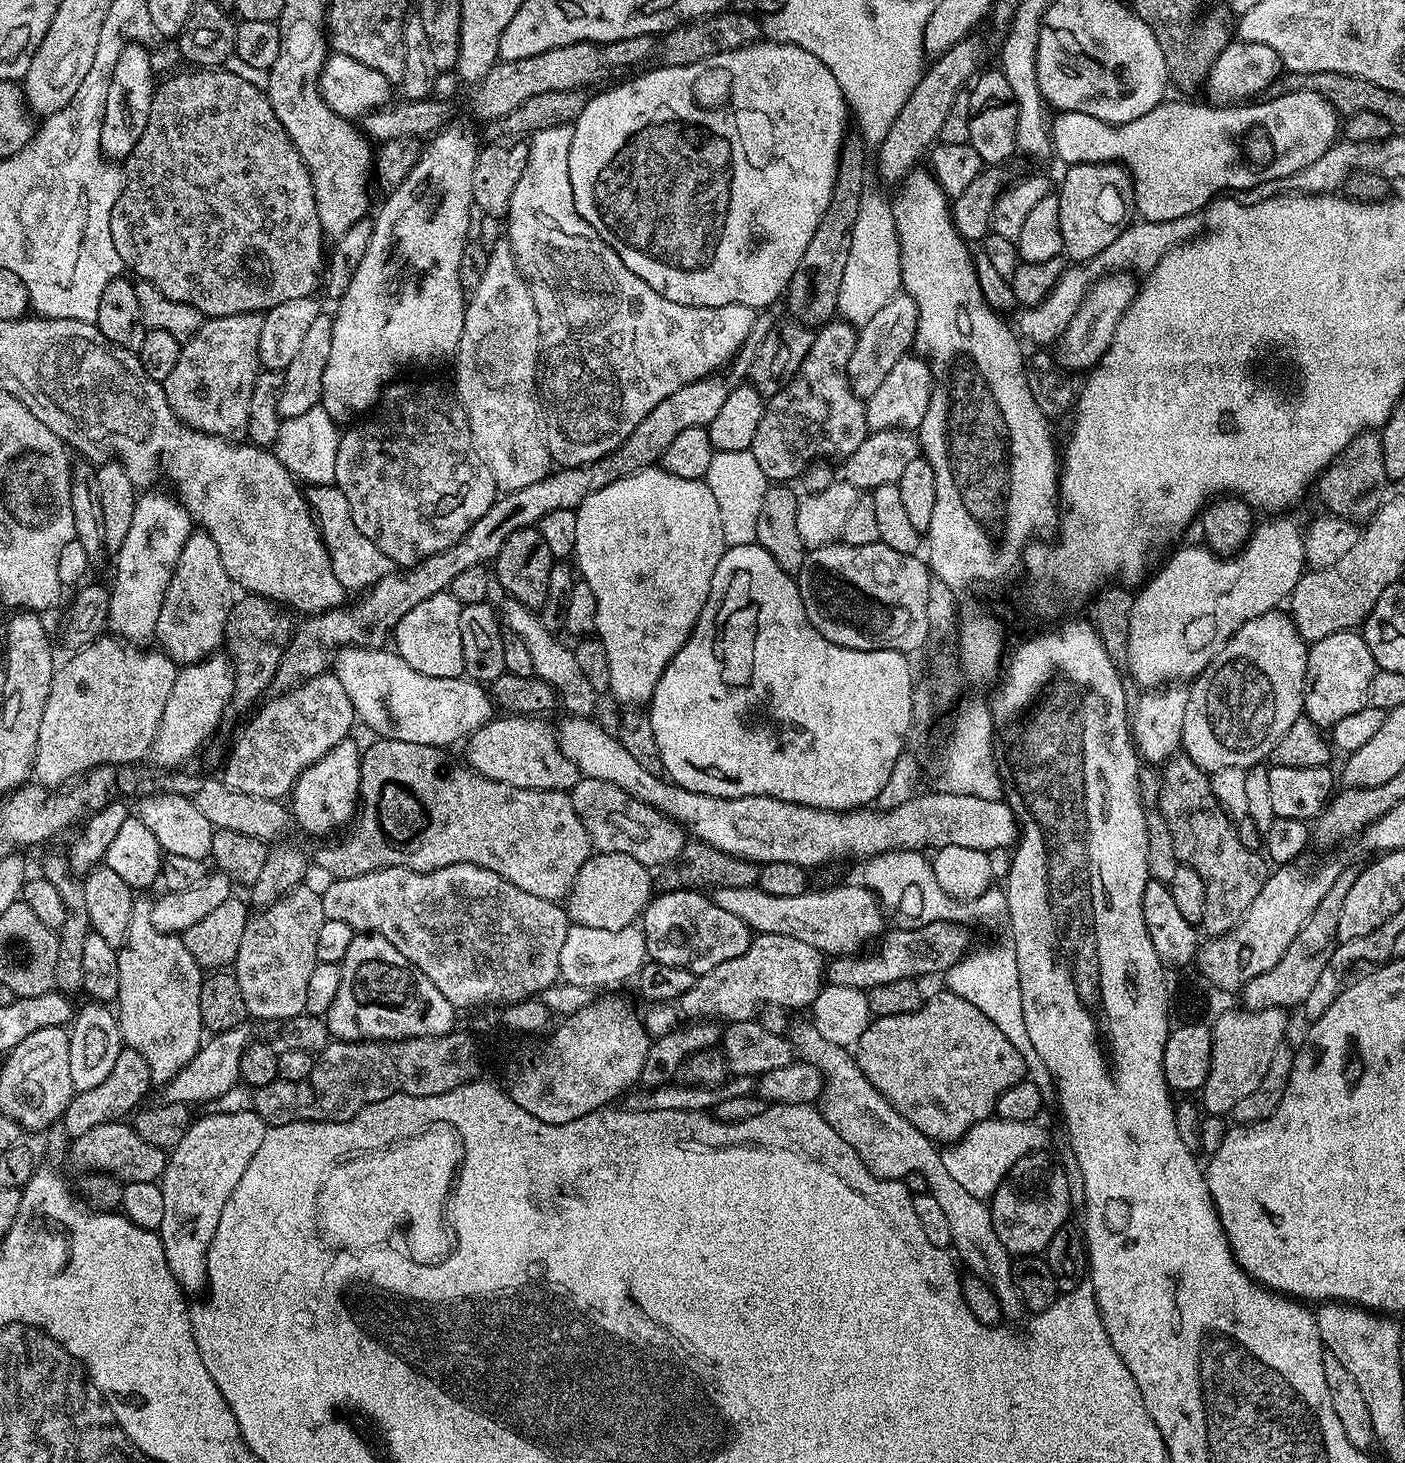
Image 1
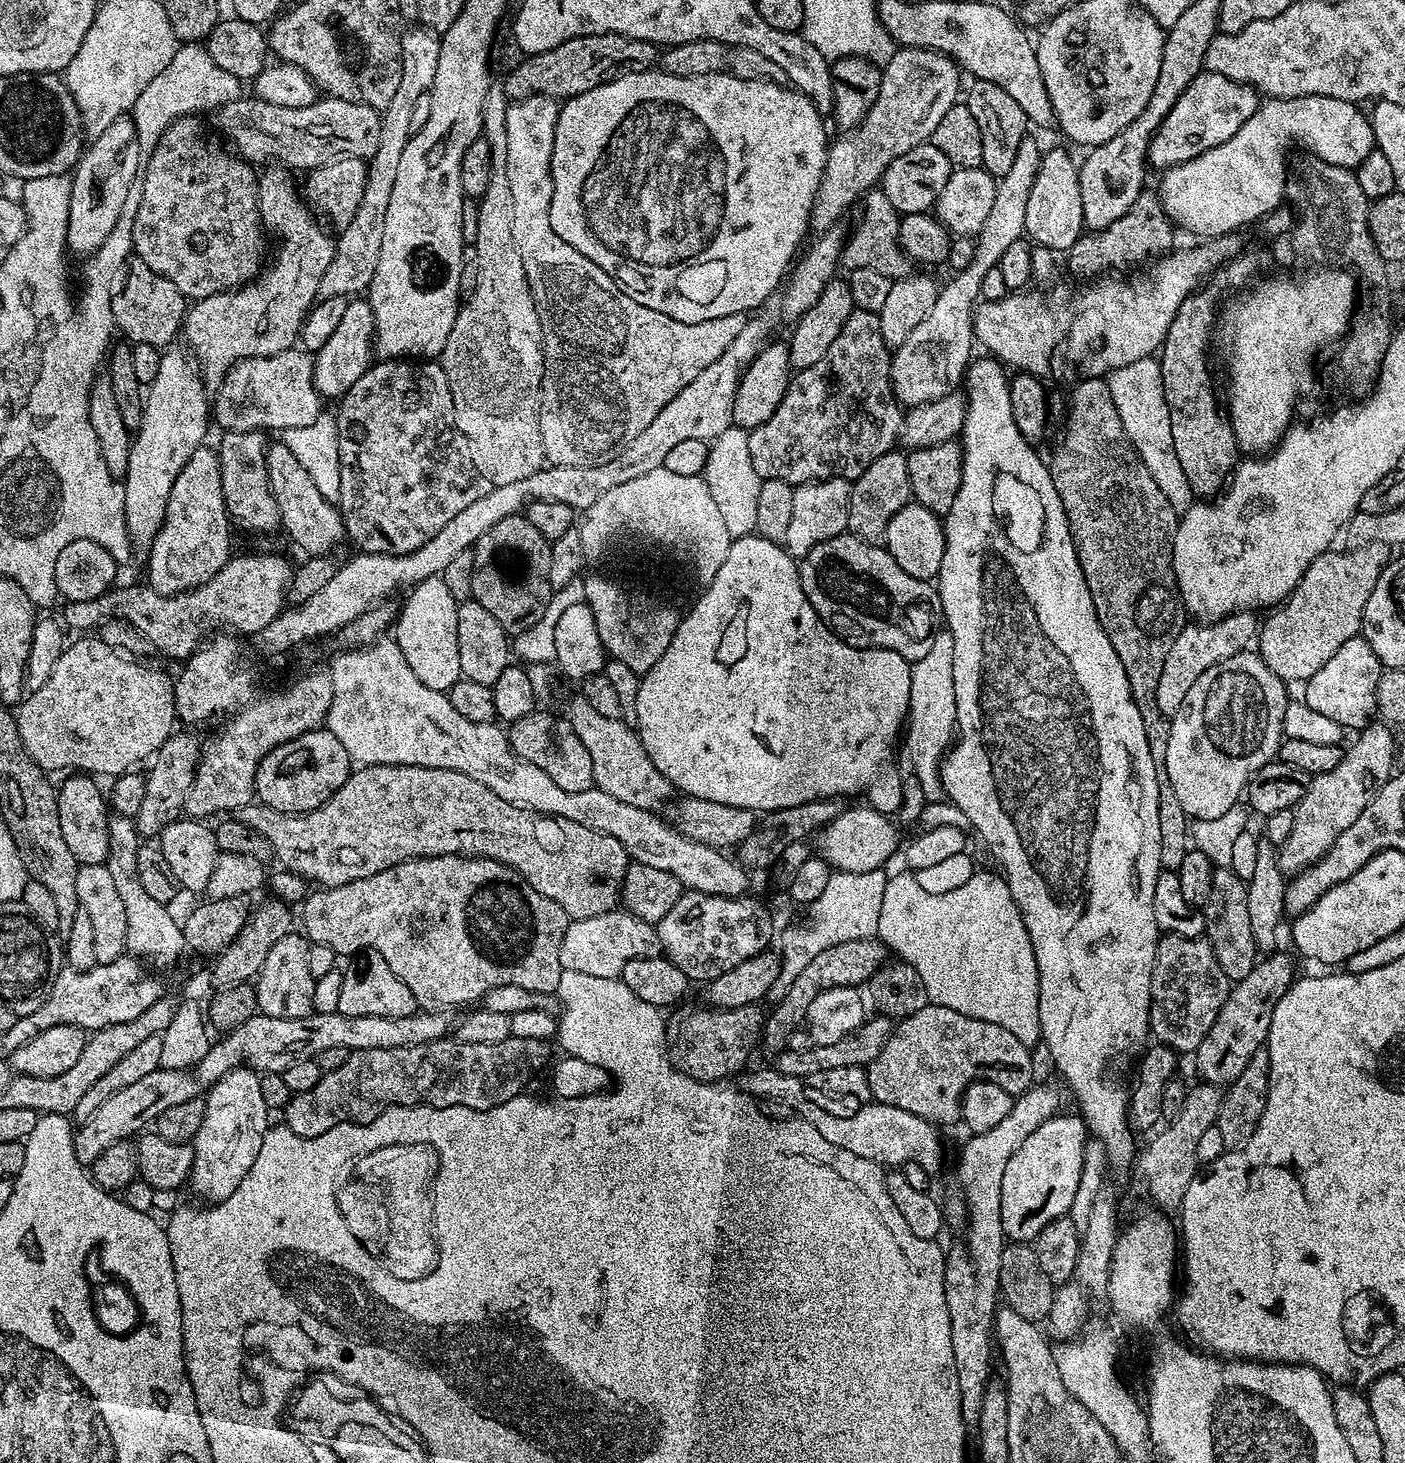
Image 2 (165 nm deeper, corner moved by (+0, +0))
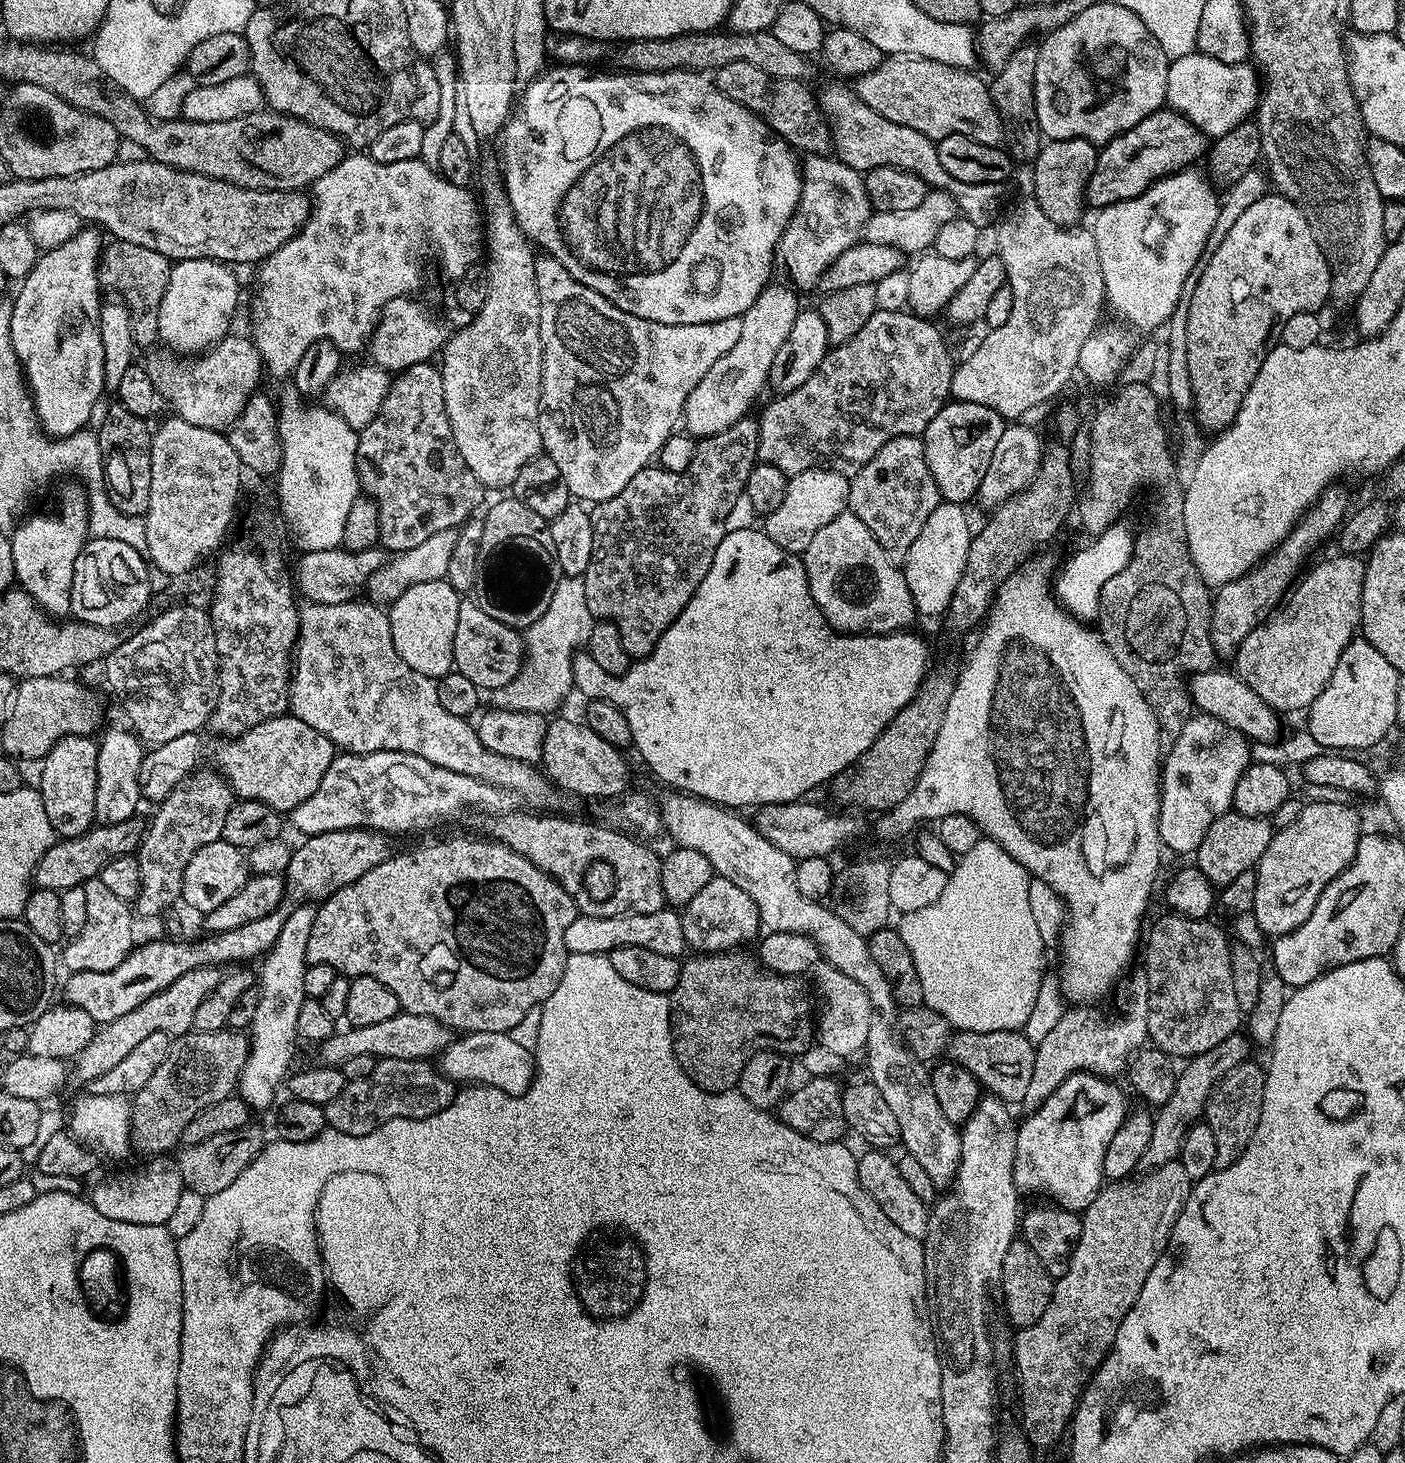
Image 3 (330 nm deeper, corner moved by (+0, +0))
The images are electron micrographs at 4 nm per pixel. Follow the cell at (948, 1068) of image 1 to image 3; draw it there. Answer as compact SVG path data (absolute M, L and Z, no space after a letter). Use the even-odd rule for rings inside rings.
M957 1031L950 1041L950 1056L960 1064L991 1095L1005 1102L1023 1102L1034 1071L1036 1045L1031 1044L1023 1031L1014 1032L962 1032Z

